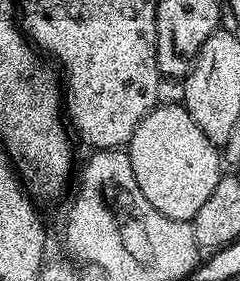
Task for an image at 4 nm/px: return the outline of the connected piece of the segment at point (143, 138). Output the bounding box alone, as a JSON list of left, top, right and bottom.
[127,102,223,221]

